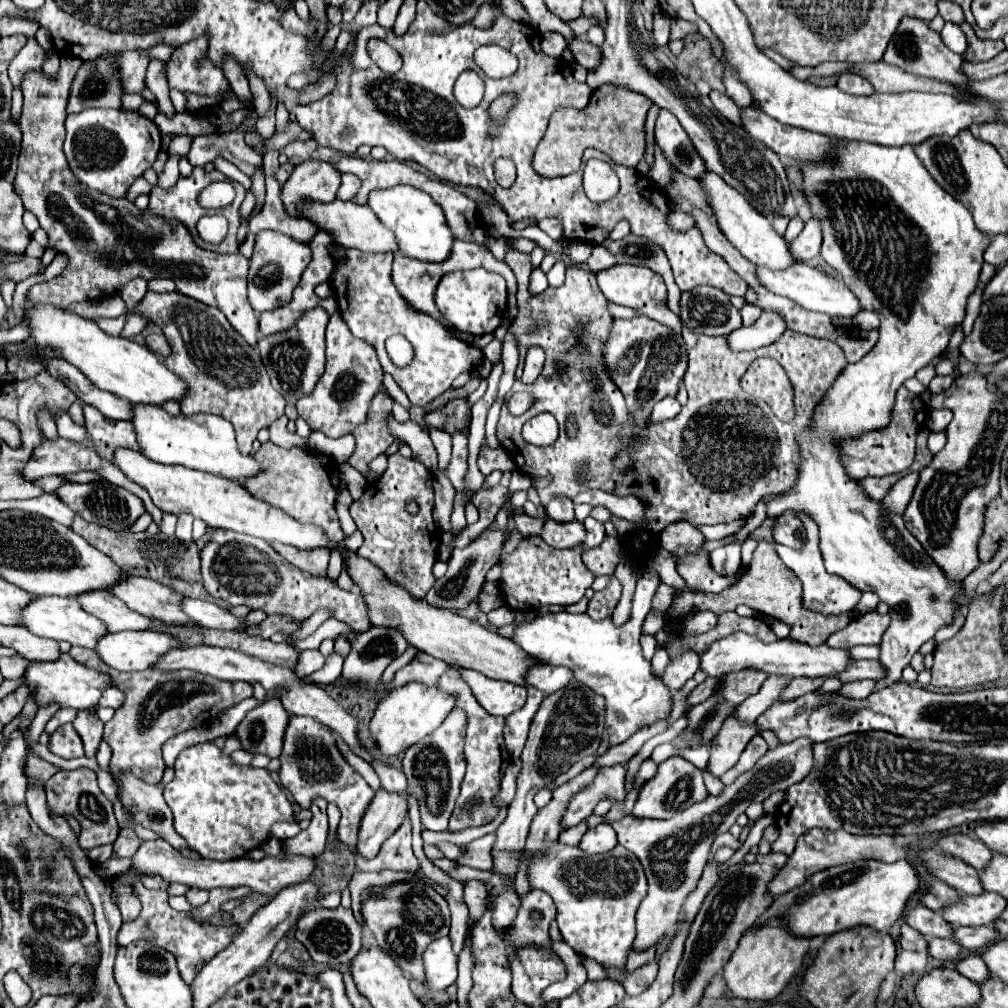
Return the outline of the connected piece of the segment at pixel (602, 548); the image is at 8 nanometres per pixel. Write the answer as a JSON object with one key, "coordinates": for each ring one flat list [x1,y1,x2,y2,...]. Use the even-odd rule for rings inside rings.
{"coordinates":[[606,536,600,546,582,552,582,562,594,576,614,574,620,560,622,560,622,546,612,536]]}

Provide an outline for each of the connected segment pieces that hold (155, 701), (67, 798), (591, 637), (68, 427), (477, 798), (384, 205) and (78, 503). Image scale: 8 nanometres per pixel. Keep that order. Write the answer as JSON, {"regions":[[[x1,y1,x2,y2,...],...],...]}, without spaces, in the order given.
{"regions":[[[72,646,68,652,76,662,106,670,114,684,124,692,126,700,124,706,116,710,110,722,104,726,104,738,112,746,112,772,124,772,130,770,136,776,142,776,146,782,160,782,164,774,164,760,162,760,162,744,190,728,206,726,214,718,218,718,220,712,236,706,238,702,252,696,254,688,250,684,242,682,226,682,212,676,196,674,190,670,180,672,164,672,164,670,146,670,146,672,118,672,110,670,106,664,102,664,102,658,98,652]],[[76,768,76,770,60,770,46,782,46,796,48,796,48,808,50,812,64,816,74,816,80,826,80,846,82,848,96,848,102,844,114,844,118,836,118,822,114,818,112,802,100,792,96,782,96,772,90,768]],[[644,570,638,576,630,606,630,618,622,626,616,626,612,622,612,616,602,622,594,622,588,614,568,614,562,610,524,620,514,628,512,640,522,650,538,656,538,660,544,664,570,668,578,682,606,700,604,710,608,748,626,742,632,734,646,726,652,726,658,720,666,720,672,710,672,692,666,688,662,678,652,672,652,664,642,656,640,648,642,624,650,612,658,584,660,576,652,570]],[[60,410,54,414,56,426,58,426,58,434,66,440,74,440,74,442,84,442,86,440,86,432,82,426,78,426,76,422,72,422,72,418,68,416,66,410]],[[450,664,450,668,440,676,438,686,446,692,458,692,458,704,460,708,466,710,468,714,468,728,466,728,466,746,464,746,464,756,466,756,466,776,462,780,460,796,456,800,456,808,450,818,450,830,462,830,462,828,472,828,472,826,484,826,492,822,492,818,498,814,498,808,492,806,494,794,498,794,500,780,502,780,502,764,508,764,506,752,504,752,504,718,488,714,478,700,474,698,470,686,462,680,460,676,460,666]],[[394,186,388,190,372,192,368,206,382,220,382,224,386,224,396,234,400,252,404,256,424,262,446,262,450,258,454,236,446,224,442,208,426,192,410,186]],[[64,482,58,490,56,496,66,502,78,516,82,516,86,522,94,522,112,530,126,530,130,528,138,516,144,512,144,504,140,498,132,496,124,488,114,488,106,482,88,482,88,484,70,484]]]}

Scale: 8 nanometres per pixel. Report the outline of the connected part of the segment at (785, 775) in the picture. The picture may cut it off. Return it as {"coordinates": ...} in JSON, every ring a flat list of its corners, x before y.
{"coordinates":[[808,738,778,744,774,750,768,750,752,770,738,776,730,786,724,786,720,796,708,794,702,802,692,804,688,810,678,812,678,816,672,816,670,820,634,820,632,816,624,816,616,822,608,822,616,830,618,844,638,856,648,878,648,894,636,914,636,950,646,950,666,932,672,932,686,896,696,888,702,876,714,838,722,832,728,832,728,828,736,822,736,816,742,814,752,802,762,802,778,790,786,792,792,784,810,774,812,746,814,742]]}

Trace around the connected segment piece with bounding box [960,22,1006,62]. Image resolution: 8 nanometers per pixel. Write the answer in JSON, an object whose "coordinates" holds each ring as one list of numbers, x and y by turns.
{"coordinates":[[960,24,960,28,962,28,962,32,966,34,966,40,968,40,968,48,966,48,966,52,964,52,964,60,966,62,984,62,984,60,990,60,990,58,994,58,996,54,1000,54,1002,50,1006,50,1006,46,1004,46,1004,42,1000,40,996,40,996,42,992,42,992,40,978,40,976,38,976,34,974,34,974,30,972,30,972,26,970,24]]}

